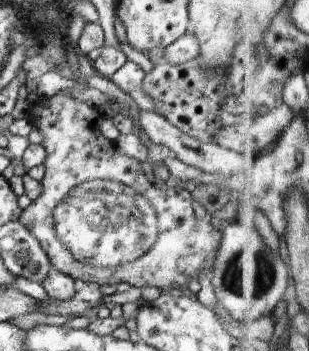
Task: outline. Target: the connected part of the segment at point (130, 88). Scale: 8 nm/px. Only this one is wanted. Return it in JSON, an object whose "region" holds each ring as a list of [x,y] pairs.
{"region":[[[126,60],[125,64],[110,76],[112,80],[123,92],[132,96],[138,104],[138,108],[143,111],[157,112],[158,108],[151,97],[147,97],[143,88],[145,71],[141,66],[131,60]]]}

